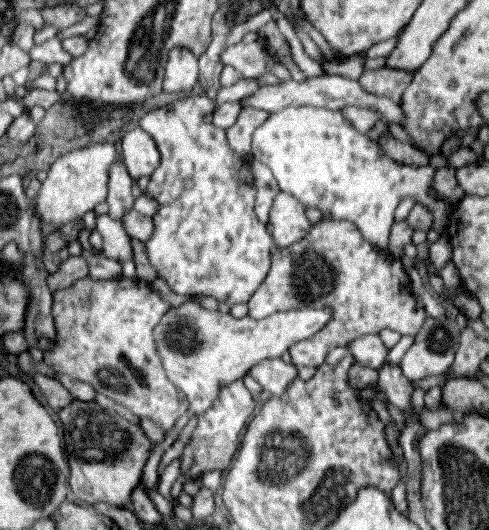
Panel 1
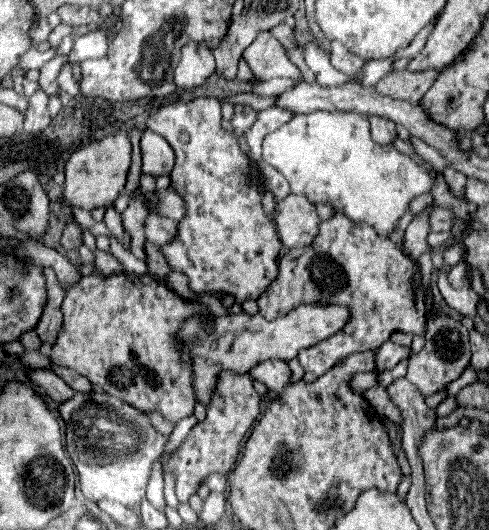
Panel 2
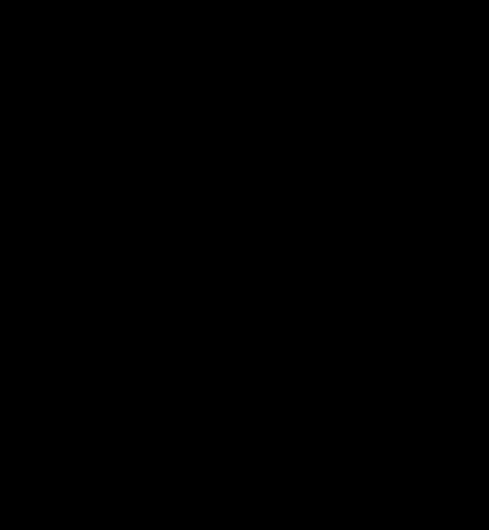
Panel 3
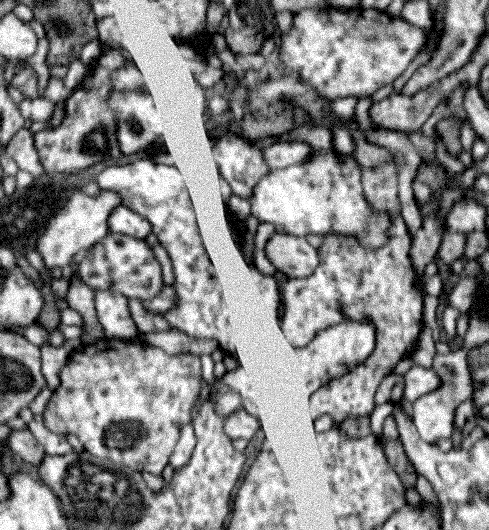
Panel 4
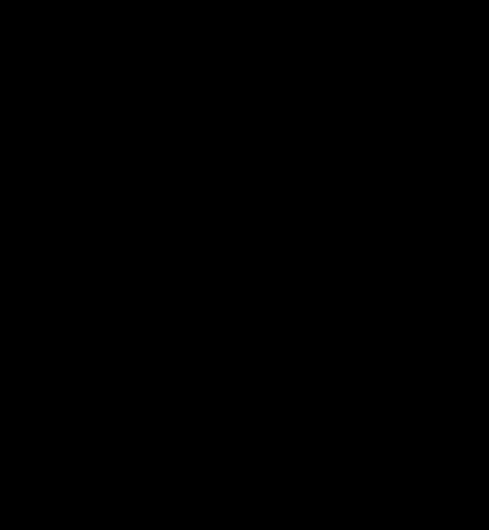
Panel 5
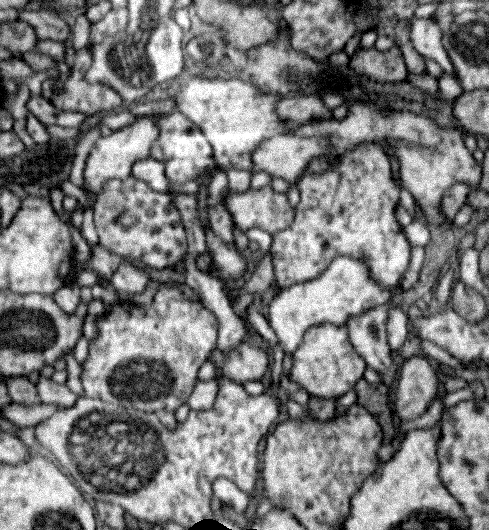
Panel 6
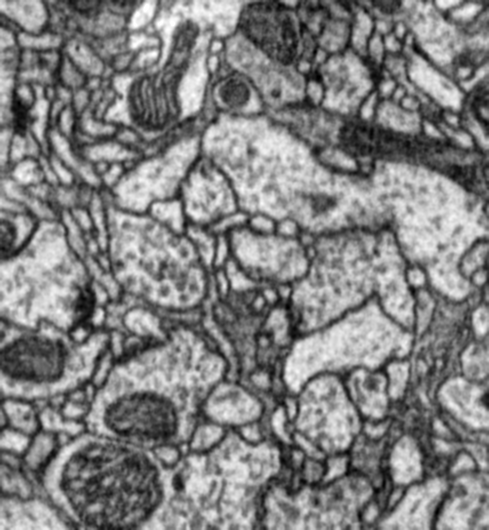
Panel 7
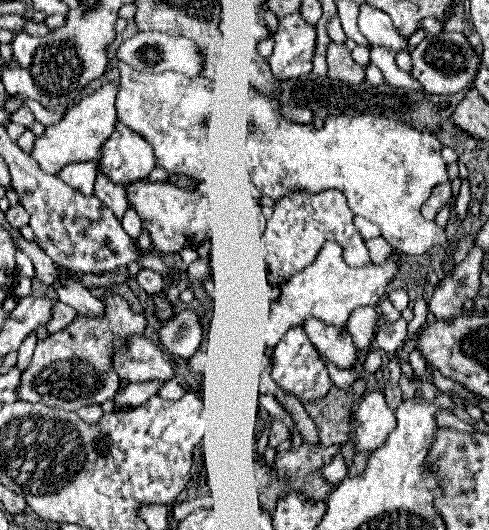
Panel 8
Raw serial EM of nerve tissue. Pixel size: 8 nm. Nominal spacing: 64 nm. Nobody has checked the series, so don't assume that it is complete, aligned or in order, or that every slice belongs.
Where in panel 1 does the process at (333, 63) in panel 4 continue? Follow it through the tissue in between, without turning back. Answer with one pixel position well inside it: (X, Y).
(355, 0)

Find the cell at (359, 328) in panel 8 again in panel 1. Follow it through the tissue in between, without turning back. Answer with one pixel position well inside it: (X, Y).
(305, 456)

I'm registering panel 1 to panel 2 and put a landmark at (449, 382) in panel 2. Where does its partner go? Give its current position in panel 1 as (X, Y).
(441, 376)

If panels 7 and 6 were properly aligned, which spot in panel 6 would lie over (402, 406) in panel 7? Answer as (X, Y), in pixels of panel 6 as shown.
(399, 346)

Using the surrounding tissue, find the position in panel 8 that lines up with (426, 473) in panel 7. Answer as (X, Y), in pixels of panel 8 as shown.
(402, 423)

